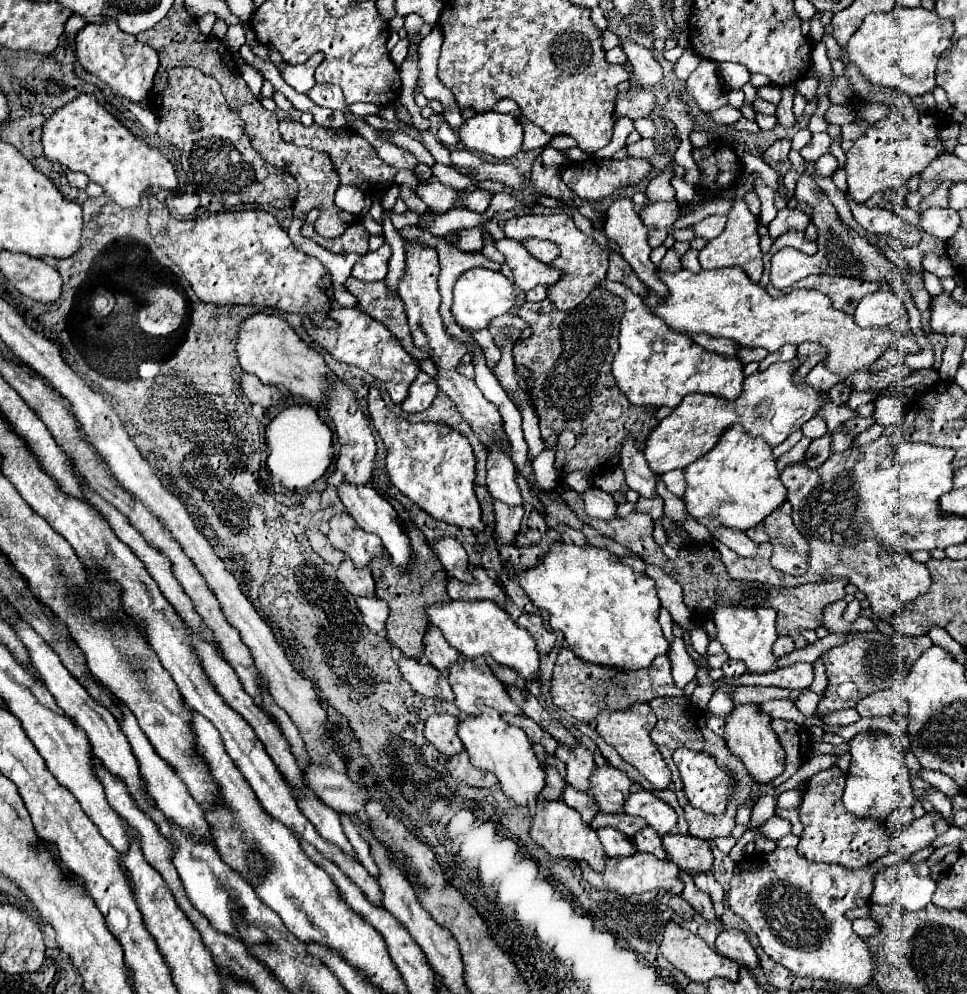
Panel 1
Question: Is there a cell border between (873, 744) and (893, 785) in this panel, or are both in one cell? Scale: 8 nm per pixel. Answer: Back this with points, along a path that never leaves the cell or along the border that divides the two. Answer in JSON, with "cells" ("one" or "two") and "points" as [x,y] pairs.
{"cells":"one","points":[[883,756],[891,786]]}

